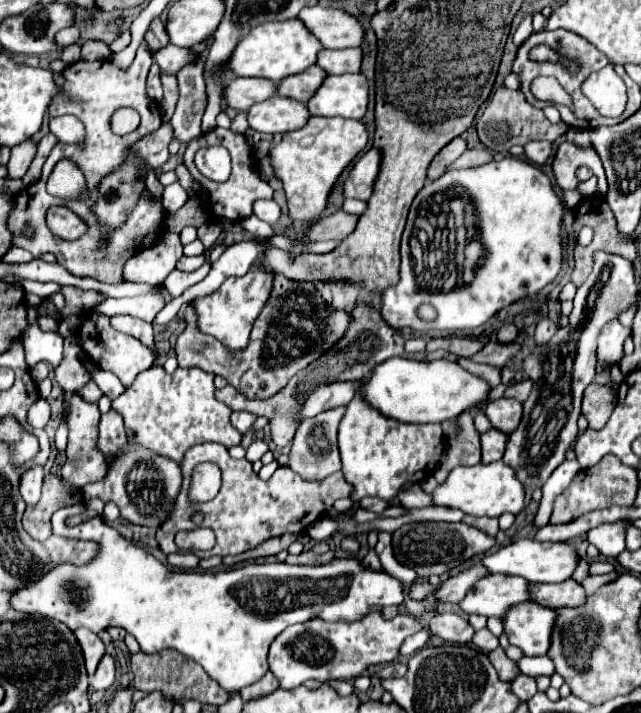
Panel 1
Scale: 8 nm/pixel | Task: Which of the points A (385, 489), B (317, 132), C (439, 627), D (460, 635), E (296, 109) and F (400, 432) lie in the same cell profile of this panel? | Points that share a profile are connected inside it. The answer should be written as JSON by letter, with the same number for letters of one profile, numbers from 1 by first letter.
{"A":1,"B":2,"C":3,"D":3,"E":4,"F":1}

